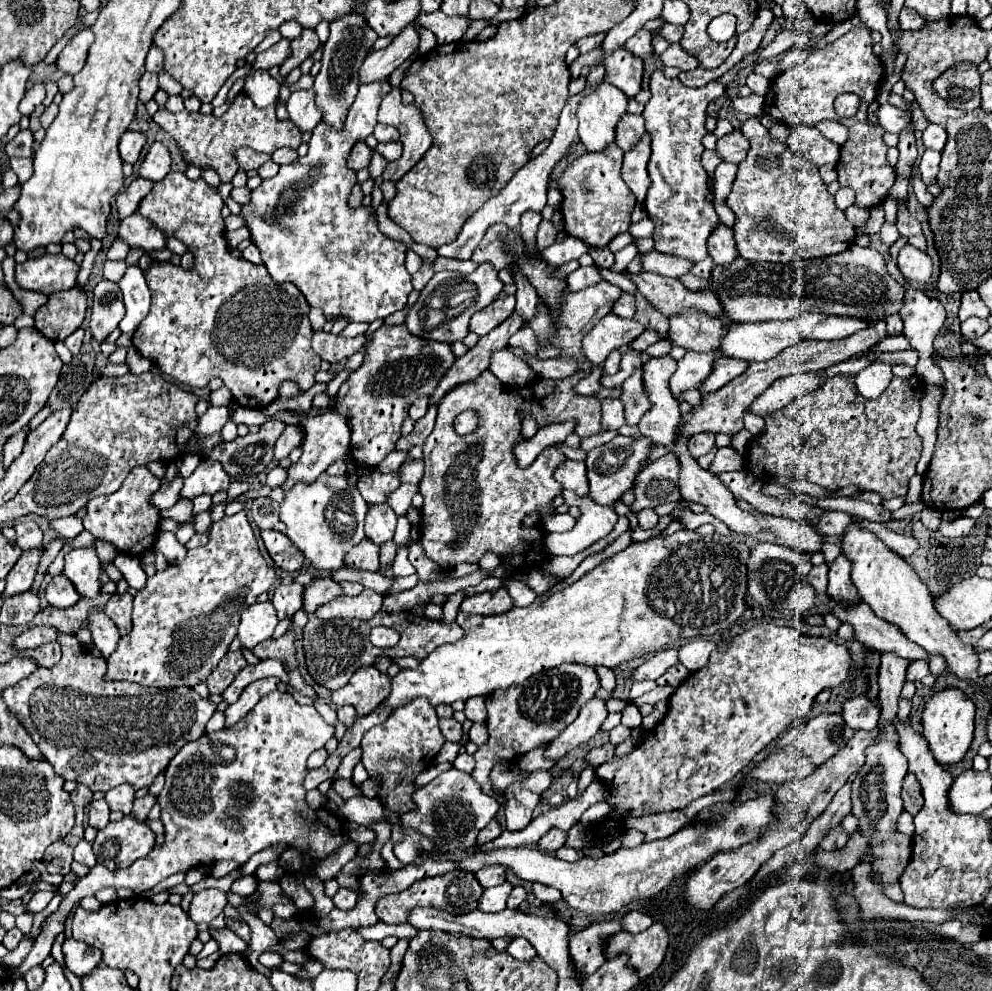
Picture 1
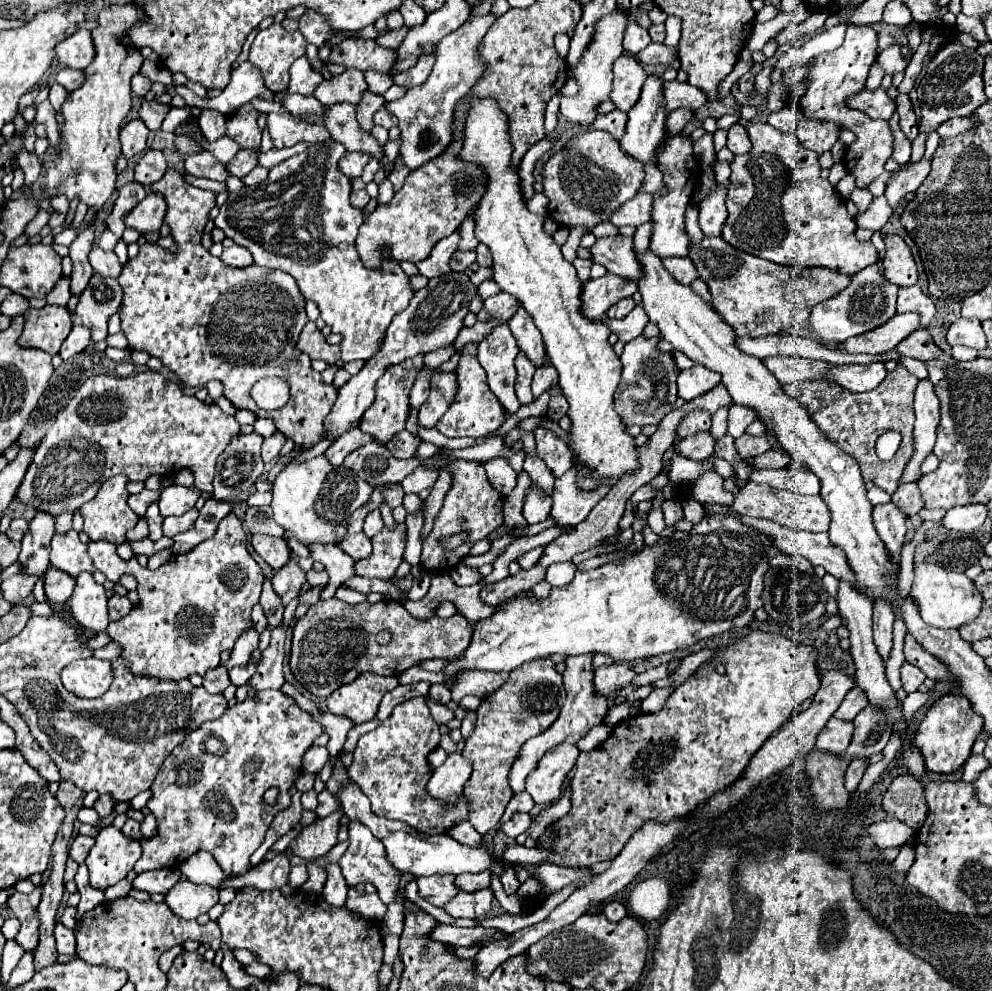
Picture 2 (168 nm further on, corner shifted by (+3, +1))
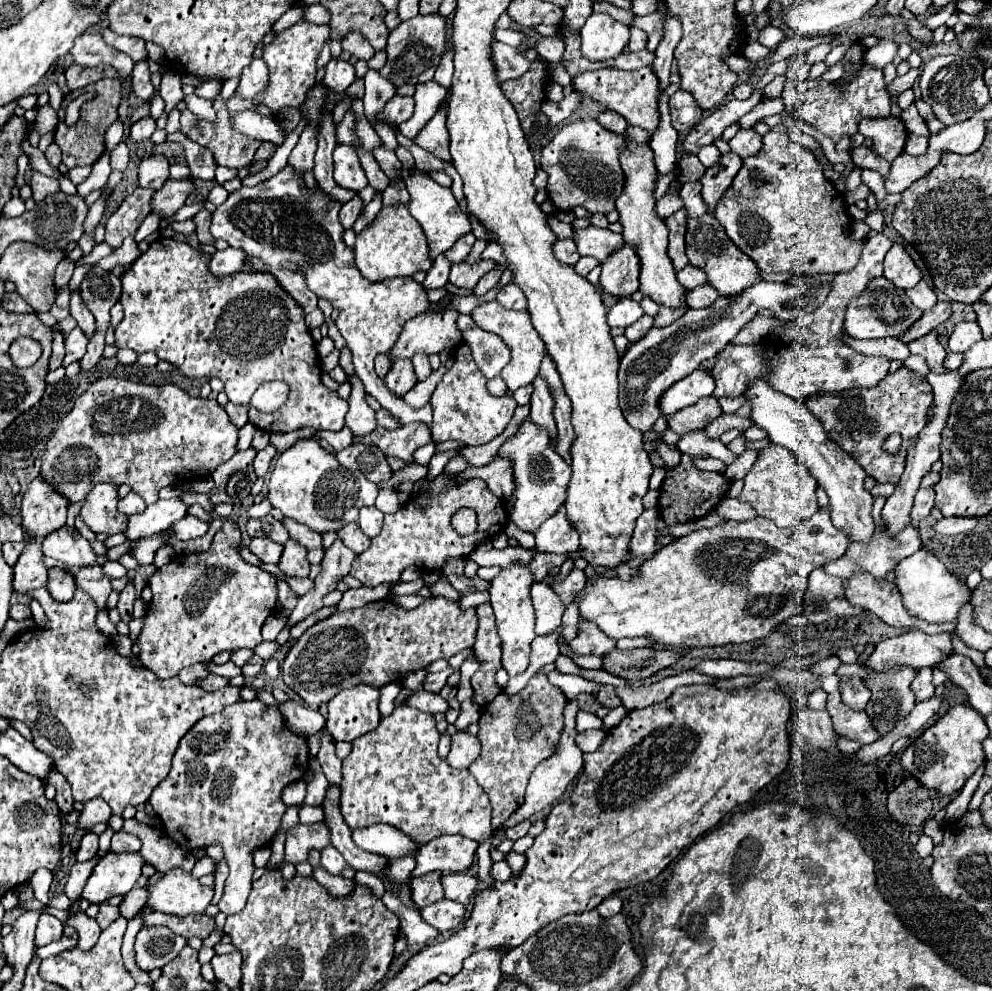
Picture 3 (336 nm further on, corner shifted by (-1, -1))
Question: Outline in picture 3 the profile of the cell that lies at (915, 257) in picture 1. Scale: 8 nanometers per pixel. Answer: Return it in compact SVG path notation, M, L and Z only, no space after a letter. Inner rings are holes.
M895 244L889 250L889 254L885 256L883 268L885 268L885 278L903 290L913 288L921 280L919 268L915 266L913 258L905 252L901 244Z

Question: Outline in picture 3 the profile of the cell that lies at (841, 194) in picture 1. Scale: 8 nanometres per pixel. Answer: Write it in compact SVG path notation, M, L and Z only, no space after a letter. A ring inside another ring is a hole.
M864 169L861 172L861 179L873 191L876 200L883 200L887 196L884 188L884 178L878 172Z

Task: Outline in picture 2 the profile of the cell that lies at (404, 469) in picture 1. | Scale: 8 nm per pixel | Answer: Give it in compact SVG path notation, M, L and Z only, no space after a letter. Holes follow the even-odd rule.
M373 442L353 450L343 462L347 470L355 472L359 478L363 478L369 484L401 482L403 478L413 474L413 470L419 464L421 462L417 458L397 460L385 446L379 446Z

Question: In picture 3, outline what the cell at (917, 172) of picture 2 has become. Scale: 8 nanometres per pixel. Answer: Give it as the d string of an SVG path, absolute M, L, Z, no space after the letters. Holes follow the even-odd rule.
M909 134L907 142L905 142L905 152L907 154L925 154L925 146L927 146L927 138Z

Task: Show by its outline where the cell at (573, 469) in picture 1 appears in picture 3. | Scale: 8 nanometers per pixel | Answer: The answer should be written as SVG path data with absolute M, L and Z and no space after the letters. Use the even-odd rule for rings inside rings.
M537 376L533 380L533 396L531 396L531 418L533 422L537 422L537 426L543 426L549 430L551 434L551 446L555 446L555 420L553 420L553 394L549 384Z

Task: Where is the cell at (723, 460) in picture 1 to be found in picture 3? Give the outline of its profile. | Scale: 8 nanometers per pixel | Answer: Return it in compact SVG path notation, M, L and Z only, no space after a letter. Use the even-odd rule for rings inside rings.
M657 442L657 444L655 444L655 452L665 460L667 466L677 466L679 460L681 460L681 452L669 448L669 446L663 444L663 442Z

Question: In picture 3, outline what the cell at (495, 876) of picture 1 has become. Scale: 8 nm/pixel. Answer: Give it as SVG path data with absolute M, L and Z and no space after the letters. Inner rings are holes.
M463 872L445 874L441 878L441 884L443 884L443 890L445 890L445 898L455 900L459 904L467 904L471 894L477 890L477 878L467 876Z

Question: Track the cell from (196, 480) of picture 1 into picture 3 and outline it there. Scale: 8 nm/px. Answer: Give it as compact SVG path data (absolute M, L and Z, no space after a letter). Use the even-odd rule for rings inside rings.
M179 498L157 500L155 504L147 506L143 514L129 516L123 534L127 540L145 538L145 534L157 534L165 528L171 528L171 524L179 522L185 514L187 514L187 506Z

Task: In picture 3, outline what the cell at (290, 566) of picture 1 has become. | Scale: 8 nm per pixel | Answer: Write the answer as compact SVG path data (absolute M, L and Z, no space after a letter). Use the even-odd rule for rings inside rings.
M251 538L249 550L251 550L261 562L273 562L273 564L277 564L279 558L281 558L283 546L281 546L281 544L275 544L275 542L269 542L269 540L265 540L265 538Z

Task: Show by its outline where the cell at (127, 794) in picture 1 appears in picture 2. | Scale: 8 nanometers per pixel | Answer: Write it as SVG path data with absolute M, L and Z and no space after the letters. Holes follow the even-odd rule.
M101 794L99 800L95 802L95 810L105 818L105 816L111 816L111 814L113 814L115 804L117 804L117 802L113 802L113 796L111 796L111 794Z

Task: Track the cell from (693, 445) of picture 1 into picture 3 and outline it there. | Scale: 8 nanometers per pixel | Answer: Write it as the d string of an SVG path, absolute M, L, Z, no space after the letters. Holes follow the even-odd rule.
M705 396L699 402L695 402L693 406L687 406L683 410L679 410L677 414L671 414L667 422L669 422L669 428L675 434L683 436L683 434L687 434L691 430L705 428L709 422L713 422L721 414L723 412L721 412L719 400L713 398L713 396Z

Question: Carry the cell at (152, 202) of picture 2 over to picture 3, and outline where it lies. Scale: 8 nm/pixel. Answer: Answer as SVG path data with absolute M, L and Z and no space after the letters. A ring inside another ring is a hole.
M183 178L183 180L167 180L165 186L161 190L155 192L153 200L151 200L151 206L153 206L153 212L159 212L161 214L161 220L173 216L187 200L187 196L195 190L195 184L193 184L193 178Z

